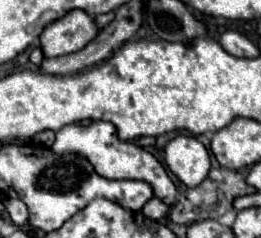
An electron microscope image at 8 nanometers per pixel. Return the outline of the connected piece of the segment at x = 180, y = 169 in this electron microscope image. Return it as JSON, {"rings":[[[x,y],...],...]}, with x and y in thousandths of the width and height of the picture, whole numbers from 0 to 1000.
{"rings":[[[674,571],[651,588],[628,622],[628,672],[720,790],[759,782],[805,714],[797,630],[743,571]]]}

